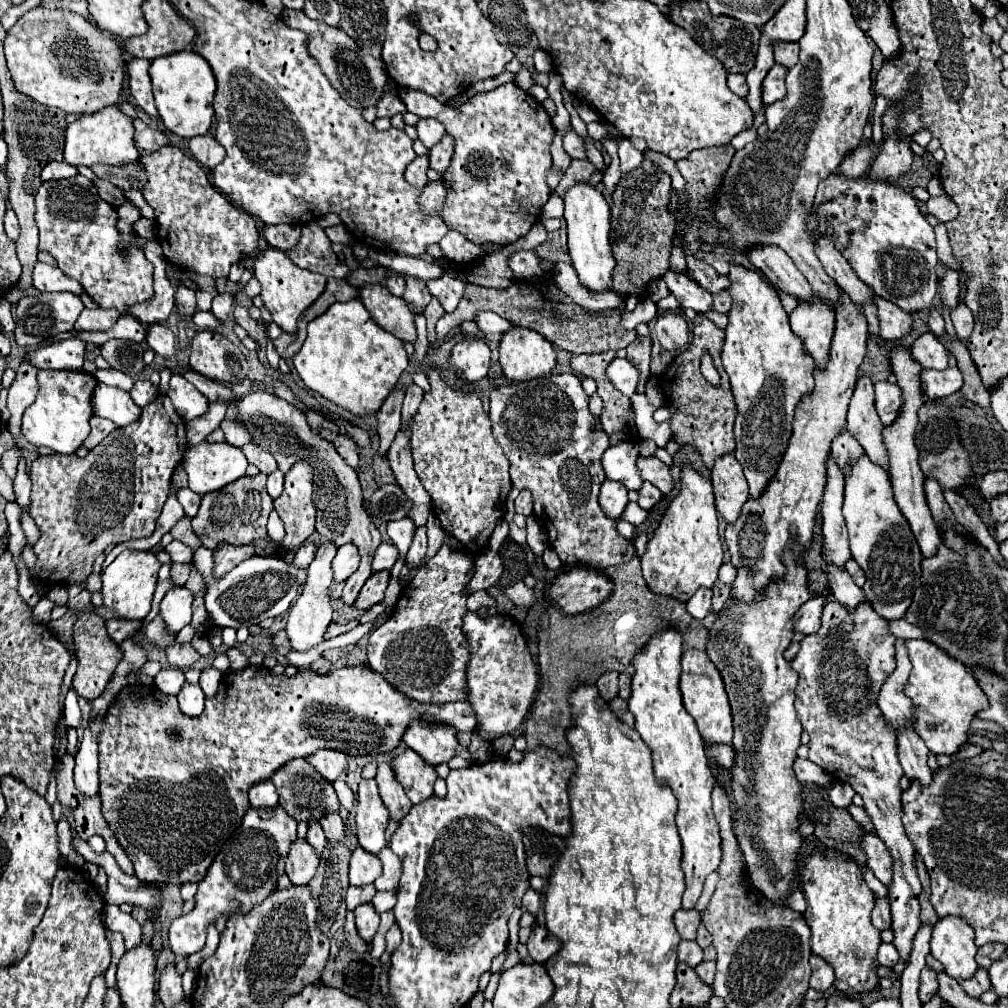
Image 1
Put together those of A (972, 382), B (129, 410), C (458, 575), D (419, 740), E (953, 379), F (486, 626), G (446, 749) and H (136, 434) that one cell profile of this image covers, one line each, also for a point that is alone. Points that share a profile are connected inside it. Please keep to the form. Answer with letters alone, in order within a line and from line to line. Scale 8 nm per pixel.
A
B
C
D G
E
F
H

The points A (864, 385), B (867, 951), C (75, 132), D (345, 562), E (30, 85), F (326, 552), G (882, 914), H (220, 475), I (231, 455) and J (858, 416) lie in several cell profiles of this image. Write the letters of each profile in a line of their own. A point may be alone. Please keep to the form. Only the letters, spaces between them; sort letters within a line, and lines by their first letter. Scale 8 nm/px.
A J
B
C
D
E
F
G
H I

